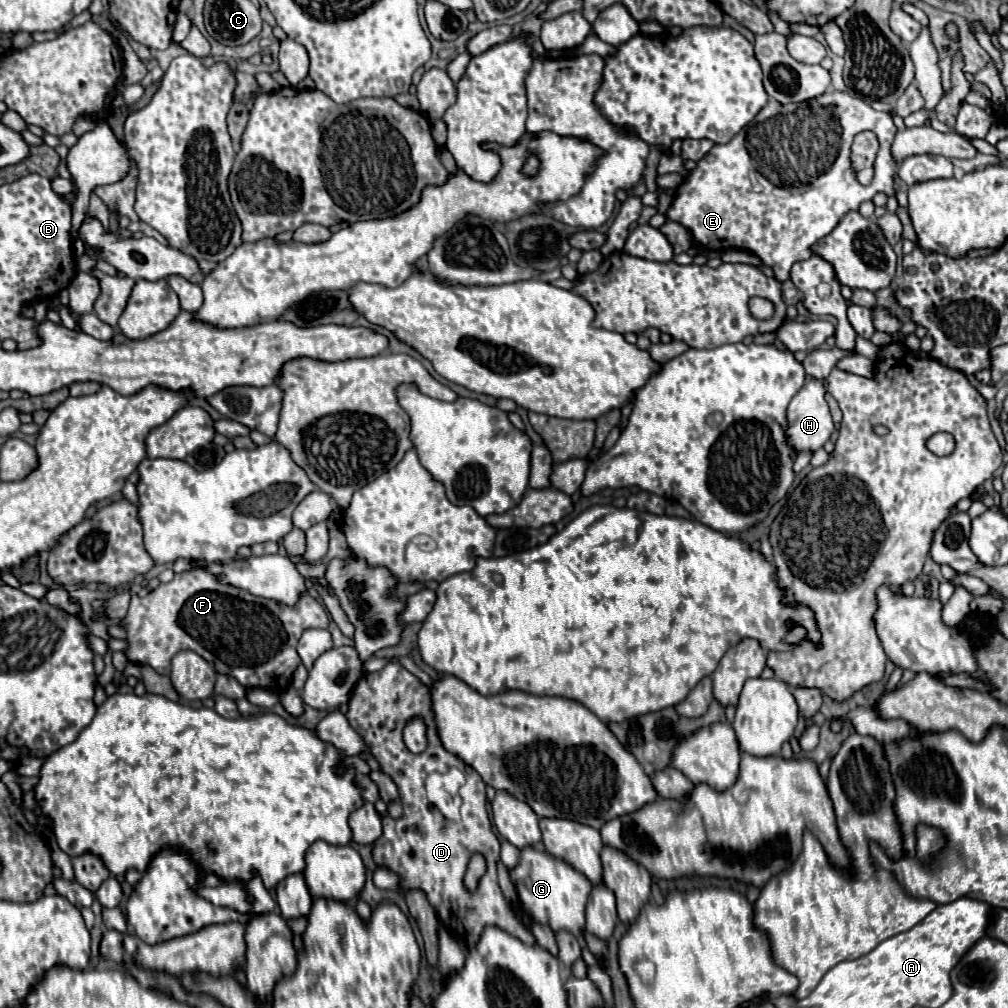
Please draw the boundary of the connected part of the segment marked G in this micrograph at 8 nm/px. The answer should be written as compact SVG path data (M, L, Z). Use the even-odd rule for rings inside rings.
M525 847L521 851L519 865L511 869L511 881L515 883L519 899L535 921L547 923L553 931L567 929L573 935L581 935L585 927L585 903L589 891L593 889L591 881L583 873L573 869L569 863L549 855L547 851Z

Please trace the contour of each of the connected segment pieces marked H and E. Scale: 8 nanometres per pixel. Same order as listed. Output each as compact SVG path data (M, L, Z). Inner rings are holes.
M809 379L787 407L787 439L795 453L817 451L835 431L827 401L825 383Z
M829 91L809 103L805 101L797 105L781 105L771 99L765 109L757 113L751 125L741 129L729 143L713 145L713 149L697 161L697 167L677 187L665 217L681 223L693 235L693 239L709 251L723 253L727 249L743 249L757 255L767 267L773 269L775 279L783 283L789 279L791 265L795 261L809 259L813 255L813 243L829 235L845 213L859 209L859 205L867 199L873 199L875 193L895 193L893 179L899 163L891 155L893 137L895 125L889 113L879 113L863 99L851 97L843 91ZM861 131L873 131L877 137L881 137L881 147L873 165L875 175L869 187L863 187L857 181L857 173L851 167L851 143ZM755 171L761 175L761 179L751 179ZM765 179L775 185L771 191L777 197L763 199L763 195L759 195L761 191L767 191Z

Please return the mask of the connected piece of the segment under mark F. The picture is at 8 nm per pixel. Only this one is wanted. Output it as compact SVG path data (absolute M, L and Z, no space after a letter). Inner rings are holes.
M195 567L191 571L175 575L175 579L169 583L161 583L157 589L153 589L145 597L133 595L129 613L123 619L123 625L127 629L129 649L125 651L125 655L129 661L135 661L139 665L149 663L157 673L169 675L173 655L183 649L191 649L199 653L217 673L235 677L245 689L261 687L281 695L285 687L291 683L293 671L301 663L295 651L301 633L313 627L325 629L329 625L329 617L325 607L307 591L305 595L301 595L301 599L293 607L281 607L281 603L273 603L273 599L261 599L243 589L223 585L203 567Z

